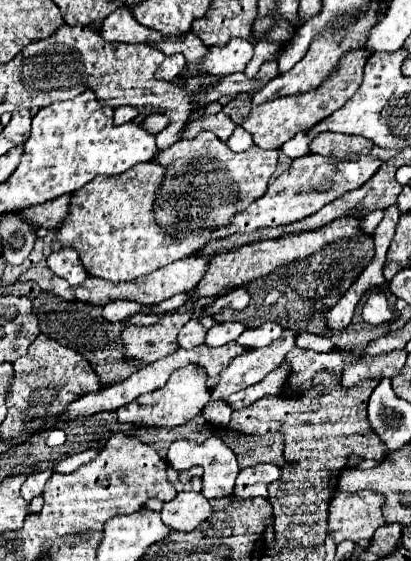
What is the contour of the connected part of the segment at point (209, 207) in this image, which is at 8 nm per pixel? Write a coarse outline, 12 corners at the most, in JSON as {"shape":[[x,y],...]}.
{"shape":[[209,130],[157,150],[163,232],[231,224],[265,194],[277,148]]}

